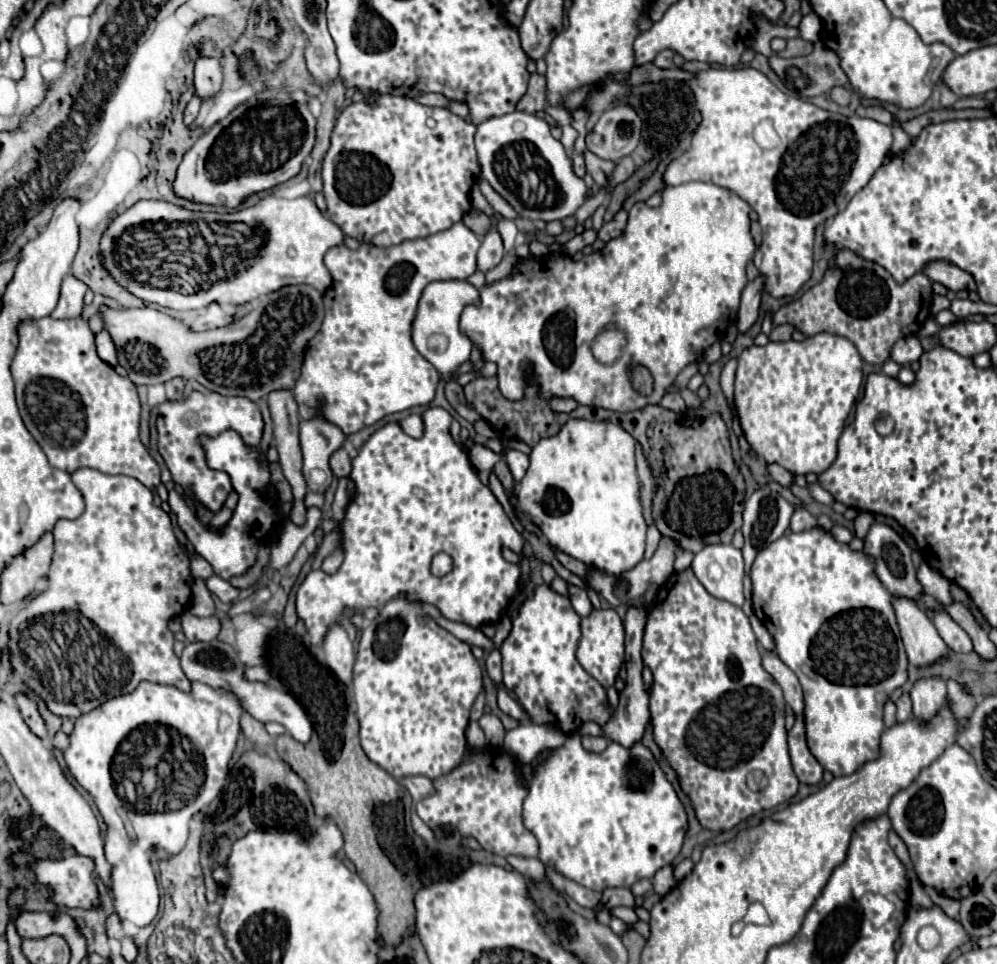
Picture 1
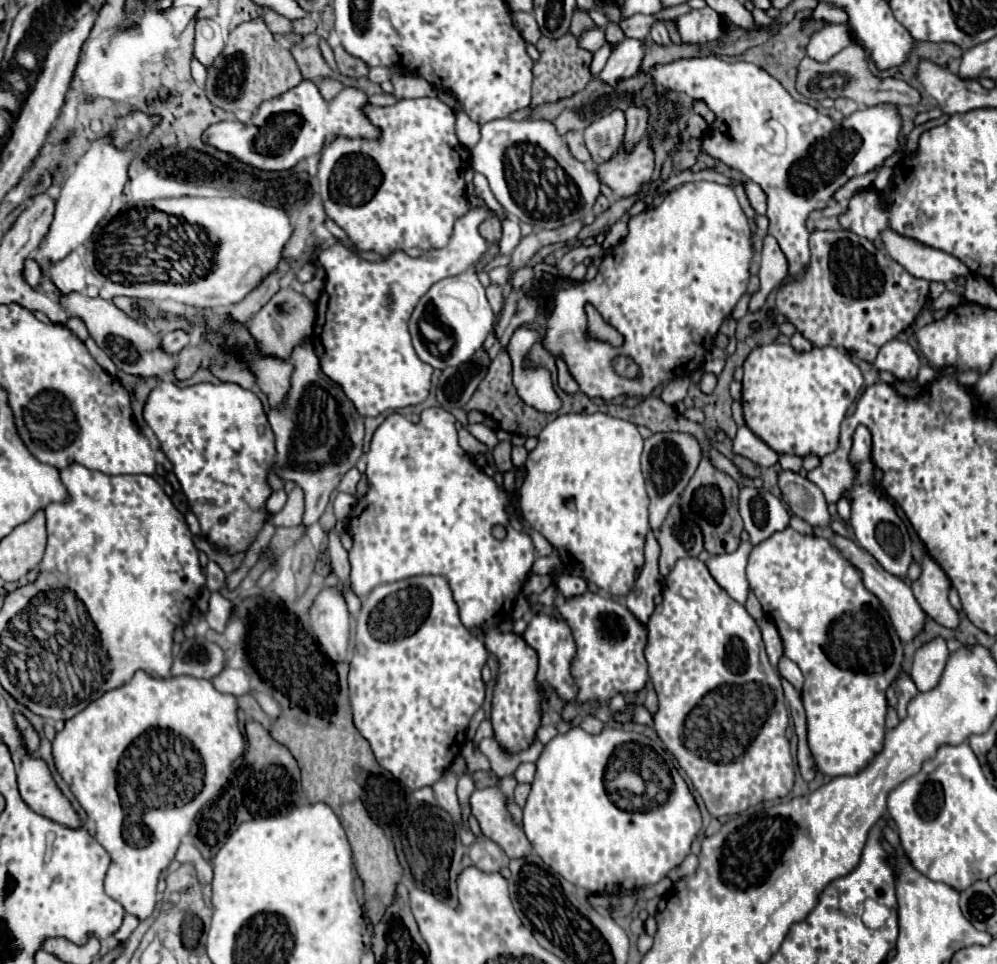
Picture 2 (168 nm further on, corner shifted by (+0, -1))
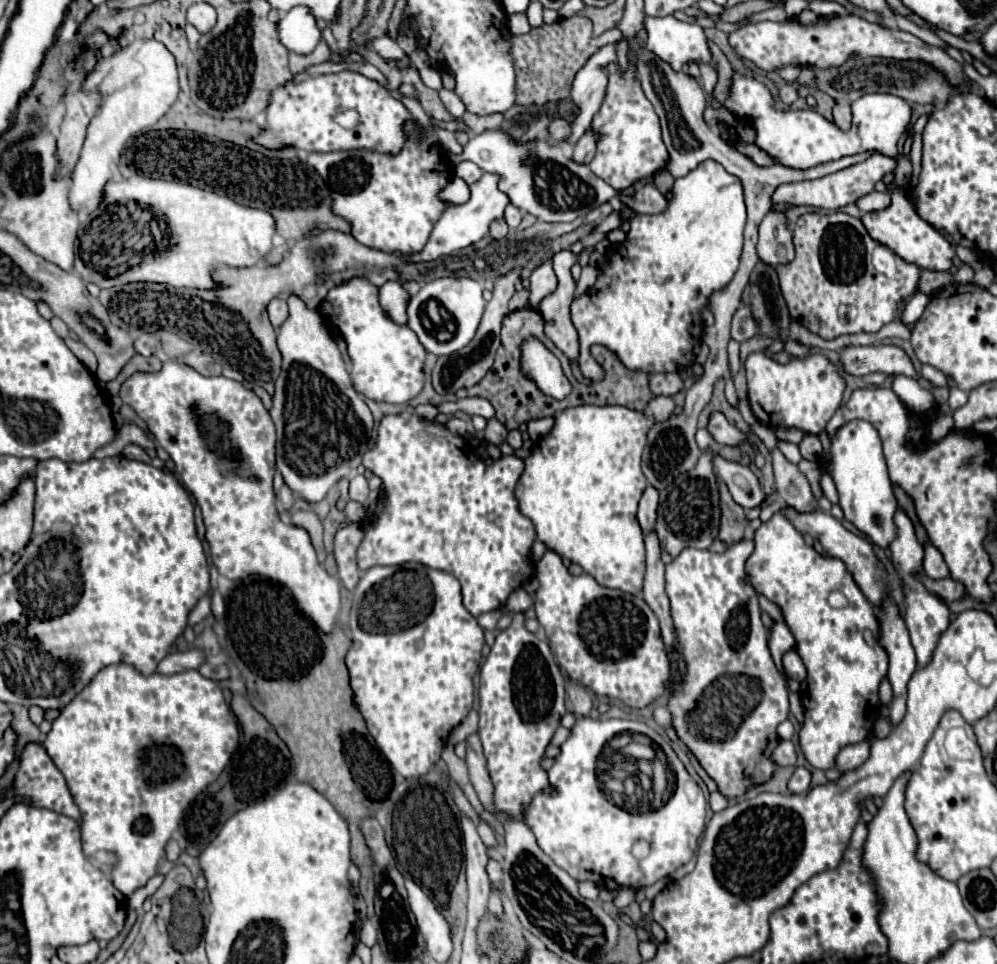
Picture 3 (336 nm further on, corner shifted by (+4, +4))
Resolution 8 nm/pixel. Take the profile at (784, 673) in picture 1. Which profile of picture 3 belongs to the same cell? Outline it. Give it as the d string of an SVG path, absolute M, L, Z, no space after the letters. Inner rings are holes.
M796 650L786 652L784 658L782 658L782 664L784 664L784 670L786 670L786 674L788 674L790 678L794 678L794 680L804 680L806 668L804 668L800 656L796 654Z

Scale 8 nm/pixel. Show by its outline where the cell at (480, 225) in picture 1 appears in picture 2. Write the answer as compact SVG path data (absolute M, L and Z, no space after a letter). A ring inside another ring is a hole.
M490 217L488 221L484 221L484 225L480 225L480 235L490 241L490 243L496 243L500 241L502 237L502 223L498 217Z

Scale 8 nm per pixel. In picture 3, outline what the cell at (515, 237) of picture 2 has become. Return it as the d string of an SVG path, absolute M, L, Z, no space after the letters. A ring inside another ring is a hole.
M508 204L506 210L504 210L504 220L506 220L506 224L510 226L510 230L516 230L518 224L520 224L520 220L522 220L522 212L520 212L516 206Z

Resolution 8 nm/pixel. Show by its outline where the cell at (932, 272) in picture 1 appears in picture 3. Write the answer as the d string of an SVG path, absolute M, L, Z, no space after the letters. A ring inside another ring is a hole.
M892 182L886 186L890 192L890 206L878 212L868 212L862 216L862 224L866 226L868 234L878 240L880 244L888 246L894 250L902 260L908 260L910 264L916 264L924 270L934 270L934 272L944 272L952 268L952 258L956 256L954 246L940 234L936 232L930 224L918 218L918 214L912 210L908 198L902 194L902 190Z

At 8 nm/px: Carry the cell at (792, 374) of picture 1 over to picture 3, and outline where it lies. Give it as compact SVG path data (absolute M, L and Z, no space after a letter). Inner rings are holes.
M754 352L746 360L748 378L748 402L758 422L772 428L796 428L806 434L820 436L826 430L828 420L842 404L846 380L840 370L822 354L808 358L792 358L780 364L762 352Z

